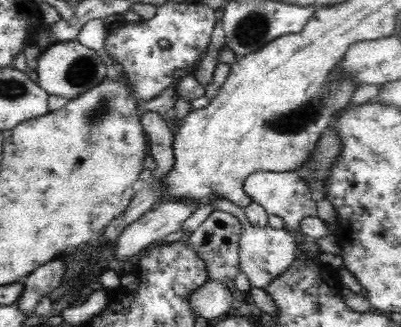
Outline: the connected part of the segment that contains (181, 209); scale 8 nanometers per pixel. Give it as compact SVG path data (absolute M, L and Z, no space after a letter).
M172 199L158 204L146 215L135 223L128 225L117 238L115 257L116 260L127 262L135 255L146 251L153 243L159 243L168 235L181 229L183 223L197 210L196 204L186 202L186 199Z

